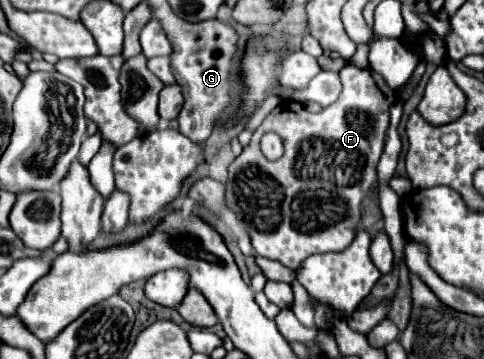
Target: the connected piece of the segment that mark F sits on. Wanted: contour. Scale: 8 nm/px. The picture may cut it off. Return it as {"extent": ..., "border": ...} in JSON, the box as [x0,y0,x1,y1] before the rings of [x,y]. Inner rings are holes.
{"extent":[226,66,394,270],"border":[[[344,66],[342,70],[344,90],[328,108],[320,112],[308,112],[300,102],[286,100],[276,106],[262,126],[256,128],[250,144],[228,168],[226,204],[234,212],[242,212],[242,220],[252,238],[252,246],[258,256],[278,260],[284,266],[298,270],[306,256],[322,252],[338,252],[354,238],[354,228],[360,220],[360,204],[376,182],[376,164],[384,148],[386,128],[390,124],[388,108],[394,102],[394,90],[370,68]],[[264,132],[280,134],[284,142],[284,156],[280,160],[268,160],[260,150],[260,138]]]}

